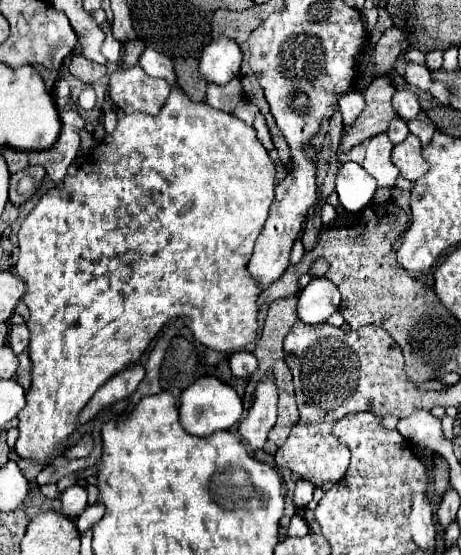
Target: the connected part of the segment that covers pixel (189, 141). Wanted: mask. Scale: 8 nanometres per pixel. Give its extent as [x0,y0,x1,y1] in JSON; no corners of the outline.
[16,47,276,463]

